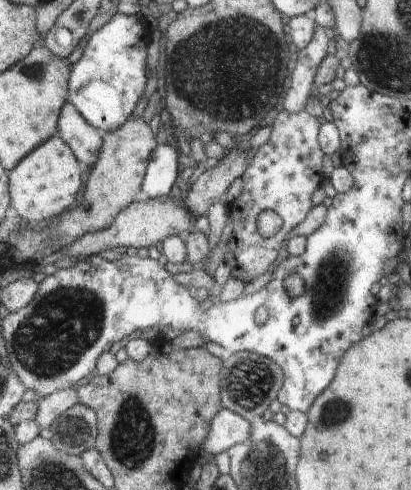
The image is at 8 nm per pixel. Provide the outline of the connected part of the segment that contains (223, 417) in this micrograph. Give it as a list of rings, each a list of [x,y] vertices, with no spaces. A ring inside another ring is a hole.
[[[225,409],[212,421],[211,431],[205,440],[205,451],[217,455],[228,451],[249,437],[250,422],[244,417]]]

